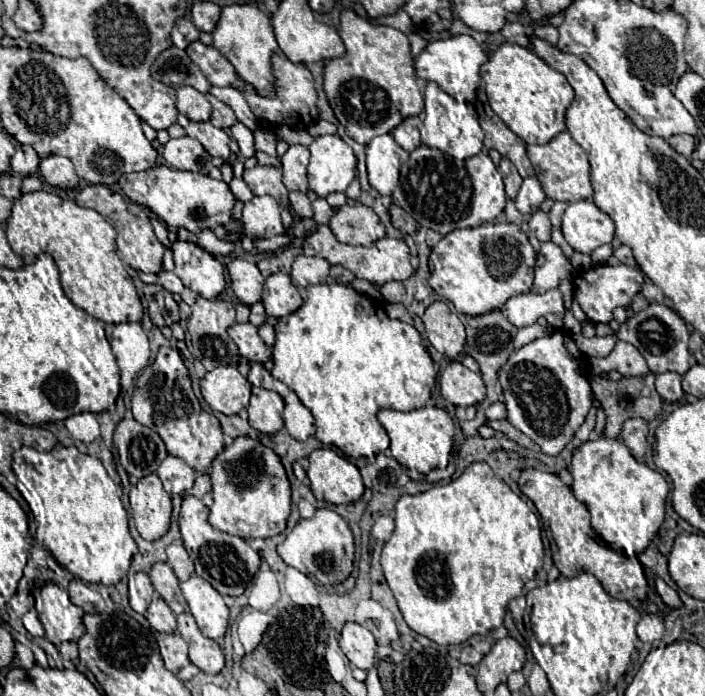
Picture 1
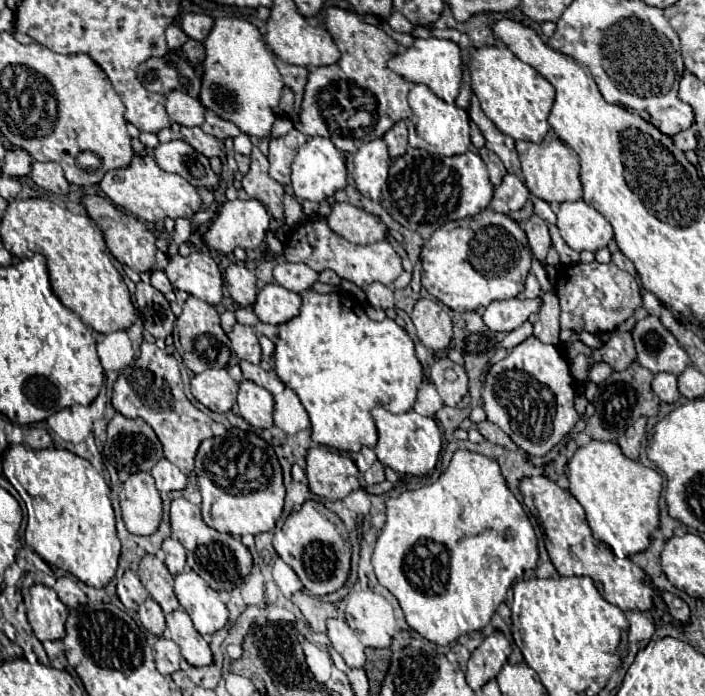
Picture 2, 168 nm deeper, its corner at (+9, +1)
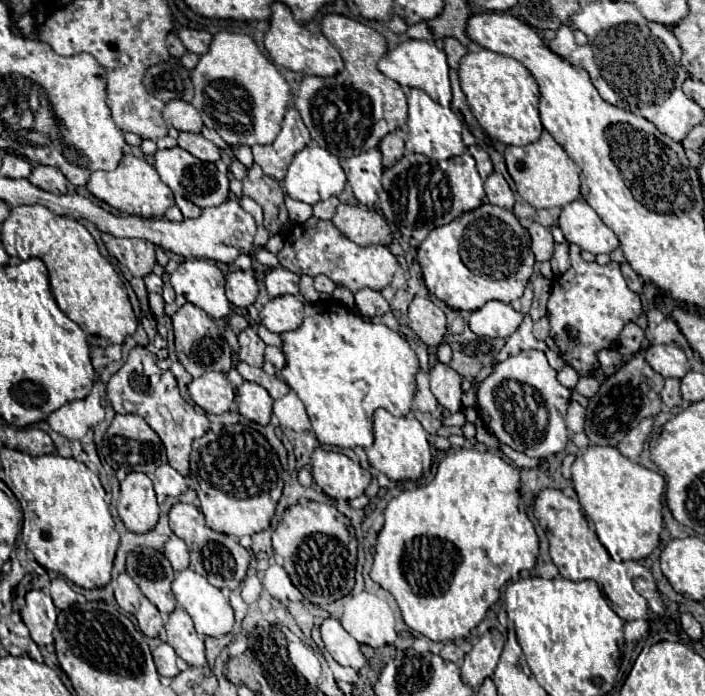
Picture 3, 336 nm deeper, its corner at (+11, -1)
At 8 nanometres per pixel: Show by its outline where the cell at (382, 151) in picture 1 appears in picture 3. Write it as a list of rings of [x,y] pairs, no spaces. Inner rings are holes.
[[[371,148],[367,152],[349,158],[347,166],[349,166],[347,180],[353,188],[355,198],[363,206],[373,208],[377,202],[377,194],[381,190],[381,174],[383,174],[379,148]]]

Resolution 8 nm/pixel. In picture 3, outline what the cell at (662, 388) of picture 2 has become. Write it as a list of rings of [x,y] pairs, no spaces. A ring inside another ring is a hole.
[[[667,378],[665,386],[661,390],[661,400],[665,406],[673,408],[673,406],[681,406],[681,392],[679,392],[679,380],[677,378]]]

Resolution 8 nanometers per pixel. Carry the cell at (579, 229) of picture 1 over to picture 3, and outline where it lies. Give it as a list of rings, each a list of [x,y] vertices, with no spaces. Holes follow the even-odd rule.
[[[575,200],[561,208],[559,228],[569,244],[577,244],[591,254],[609,254],[619,246],[613,230],[609,230],[585,200]]]

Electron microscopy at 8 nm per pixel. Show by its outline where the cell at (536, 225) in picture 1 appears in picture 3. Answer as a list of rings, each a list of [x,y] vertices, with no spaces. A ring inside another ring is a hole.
[[[533,222],[527,230],[531,234],[531,250],[535,254],[535,260],[537,262],[551,260],[551,256],[553,256],[553,244],[555,244],[551,232],[545,226],[537,224],[537,222]]]

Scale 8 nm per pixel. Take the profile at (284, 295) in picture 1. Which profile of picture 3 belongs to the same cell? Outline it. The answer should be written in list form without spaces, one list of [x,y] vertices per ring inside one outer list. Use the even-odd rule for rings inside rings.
[[[285,294],[271,298],[261,310],[261,322],[275,334],[295,330],[303,322],[303,302],[297,296]]]

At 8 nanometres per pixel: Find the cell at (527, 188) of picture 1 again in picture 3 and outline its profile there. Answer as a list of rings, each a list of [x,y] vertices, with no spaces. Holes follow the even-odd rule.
[[[493,172],[493,174],[485,180],[485,192],[487,192],[487,198],[489,198],[491,204],[501,206],[501,208],[507,208],[507,210],[513,210],[515,196],[513,196],[513,192],[511,192],[507,180],[503,178],[503,174]]]

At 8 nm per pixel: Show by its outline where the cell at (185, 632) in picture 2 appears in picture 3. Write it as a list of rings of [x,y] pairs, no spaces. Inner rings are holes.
[[[175,608],[175,612],[169,616],[165,624],[165,630],[167,630],[167,642],[189,666],[207,664],[203,638],[195,632],[193,622],[183,608]]]

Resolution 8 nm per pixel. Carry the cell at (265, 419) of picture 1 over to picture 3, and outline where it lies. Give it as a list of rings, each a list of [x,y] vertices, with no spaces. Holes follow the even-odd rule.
[[[243,382],[235,392],[235,402],[243,418],[257,422],[261,426],[269,424],[273,414],[273,398],[263,386],[255,382]]]

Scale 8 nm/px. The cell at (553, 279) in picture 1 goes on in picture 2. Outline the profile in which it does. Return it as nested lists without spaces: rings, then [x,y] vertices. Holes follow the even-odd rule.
[[[529,274],[529,276],[527,276],[525,290],[523,290],[519,296],[521,296],[521,298],[537,298],[537,296],[541,296],[541,286],[539,286],[535,274]]]

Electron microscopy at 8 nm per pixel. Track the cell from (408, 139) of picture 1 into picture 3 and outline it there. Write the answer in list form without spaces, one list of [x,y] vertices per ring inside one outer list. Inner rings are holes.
[[[395,130],[395,132],[389,132],[381,144],[379,144],[379,150],[383,154],[383,164],[385,168],[393,166],[397,160],[401,160],[403,152],[405,152],[405,132],[403,130]]]

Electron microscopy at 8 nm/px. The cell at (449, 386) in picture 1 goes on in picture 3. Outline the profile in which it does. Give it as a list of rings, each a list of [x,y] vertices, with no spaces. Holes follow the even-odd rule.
[[[437,362],[431,368],[431,392],[449,412],[457,412],[461,408],[461,382],[463,378],[447,364]]]

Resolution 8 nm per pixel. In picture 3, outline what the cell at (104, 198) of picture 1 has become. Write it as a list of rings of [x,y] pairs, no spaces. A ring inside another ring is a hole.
[[[103,232],[101,240],[105,242],[107,252],[127,266],[133,276],[147,276],[155,264],[155,246],[141,238],[115,238],[113,234]]]

